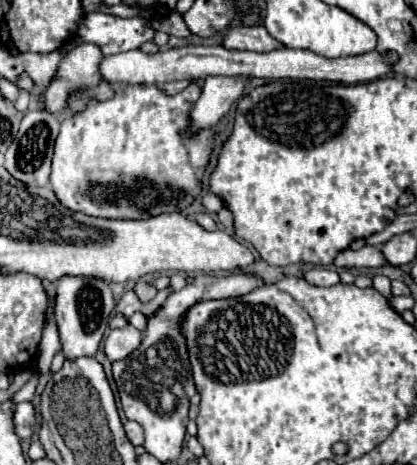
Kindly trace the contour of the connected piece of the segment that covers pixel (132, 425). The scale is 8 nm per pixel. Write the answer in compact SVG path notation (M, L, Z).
M126 422L124 424L124 430L126 430L126 436L128 440L134 444L134 446L140 446L144 444L144 430L138 422Z

